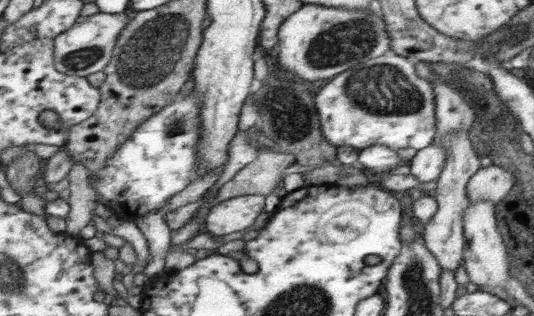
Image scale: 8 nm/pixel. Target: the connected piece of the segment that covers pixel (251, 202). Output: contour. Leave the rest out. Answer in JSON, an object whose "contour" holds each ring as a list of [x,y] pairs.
{"contour":[[[246,194],[216,204],[205,218],[206,232],[222,237],[250,227],[264,211],[264,200],[263,195]]]}

